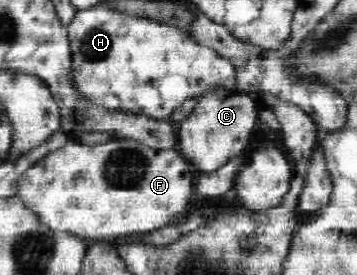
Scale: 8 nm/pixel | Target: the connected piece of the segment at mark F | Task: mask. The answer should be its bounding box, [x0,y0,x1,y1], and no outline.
[17,137,196,243]

